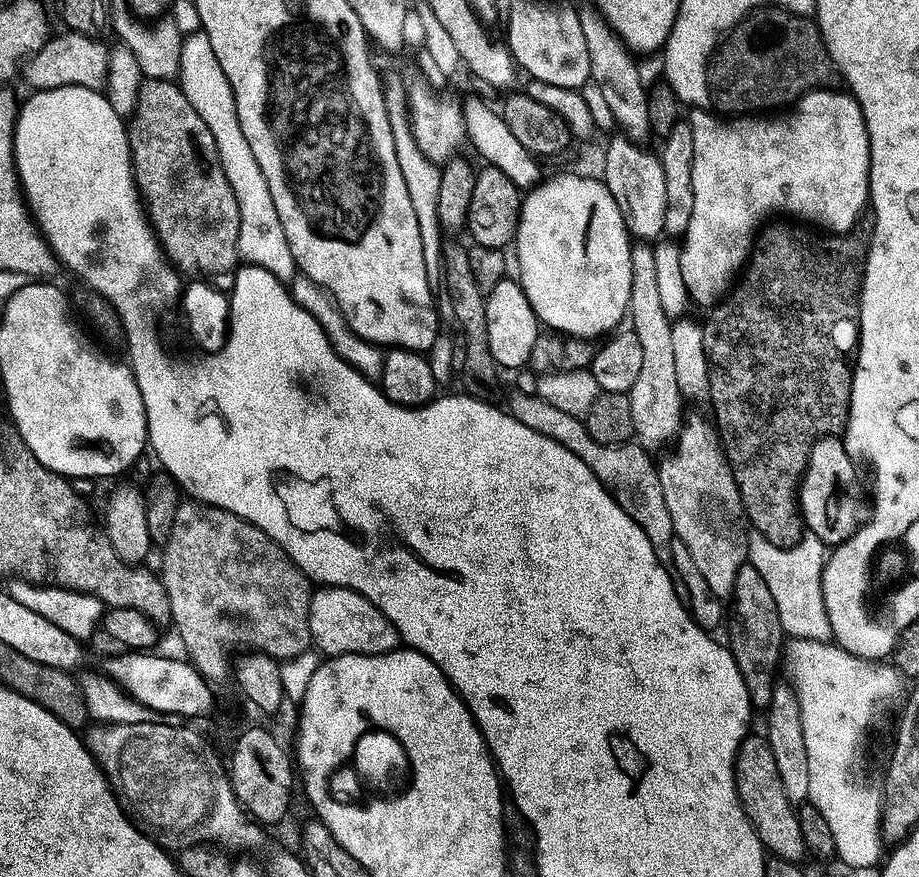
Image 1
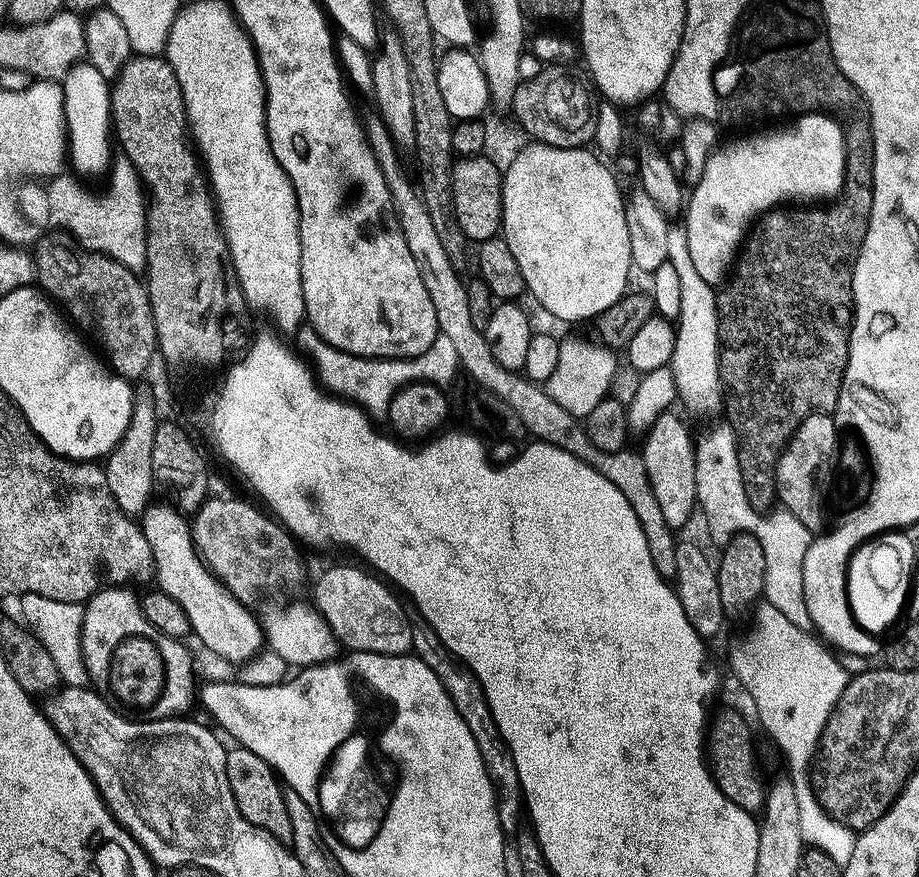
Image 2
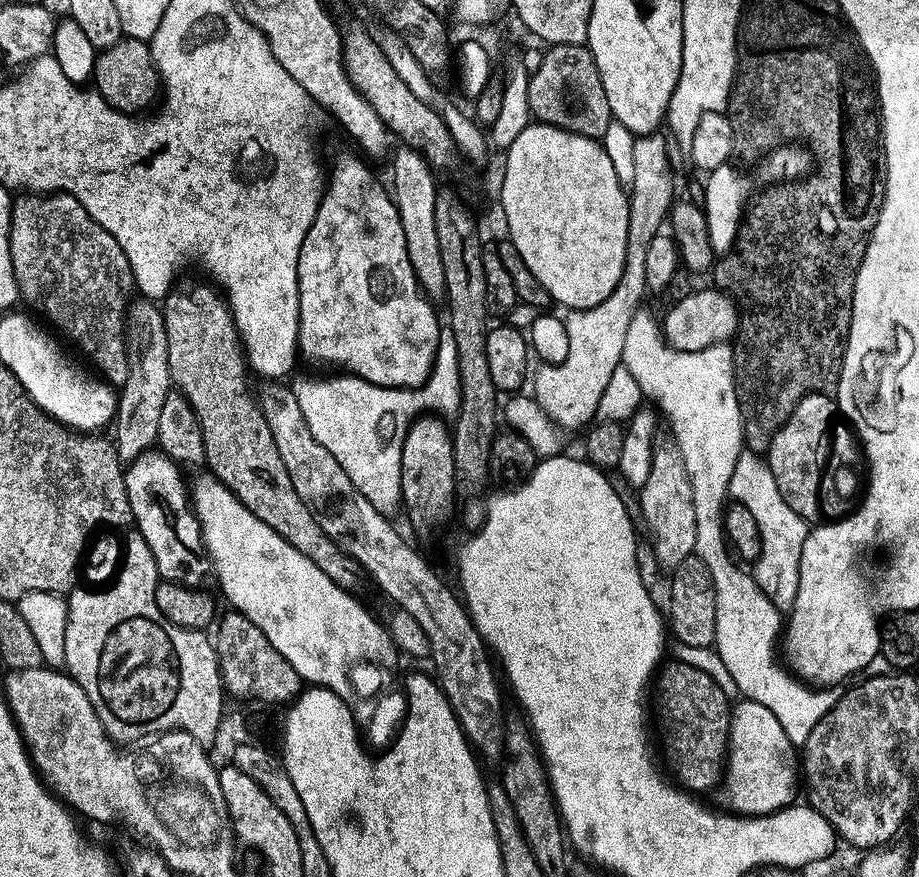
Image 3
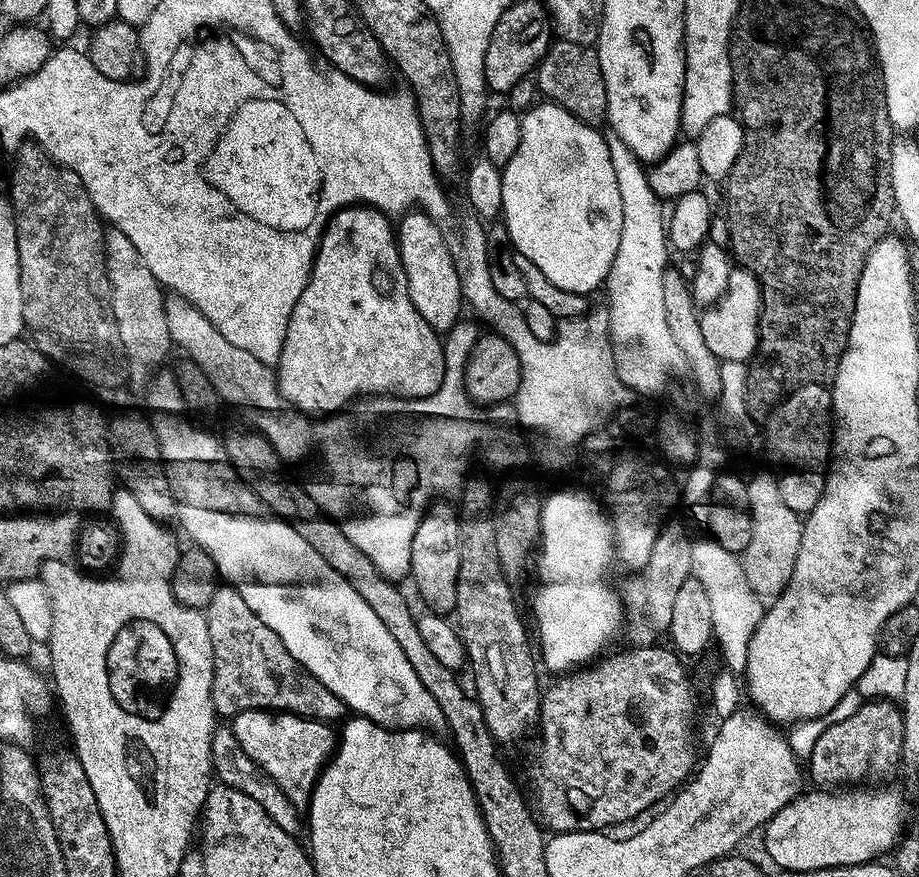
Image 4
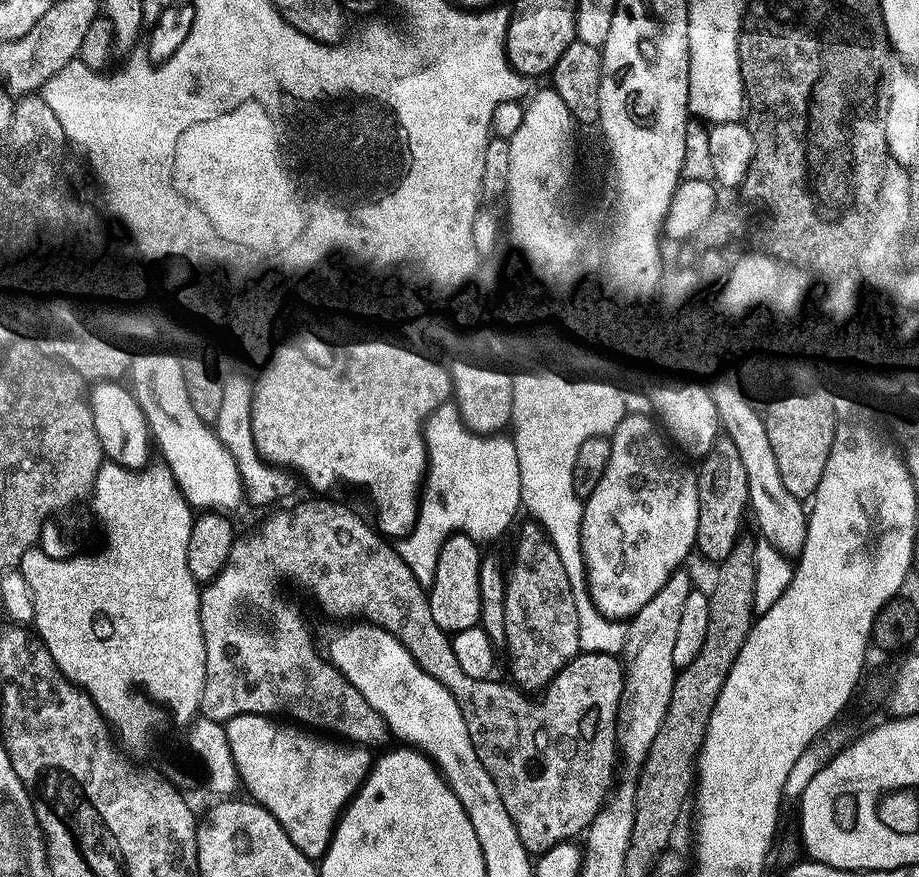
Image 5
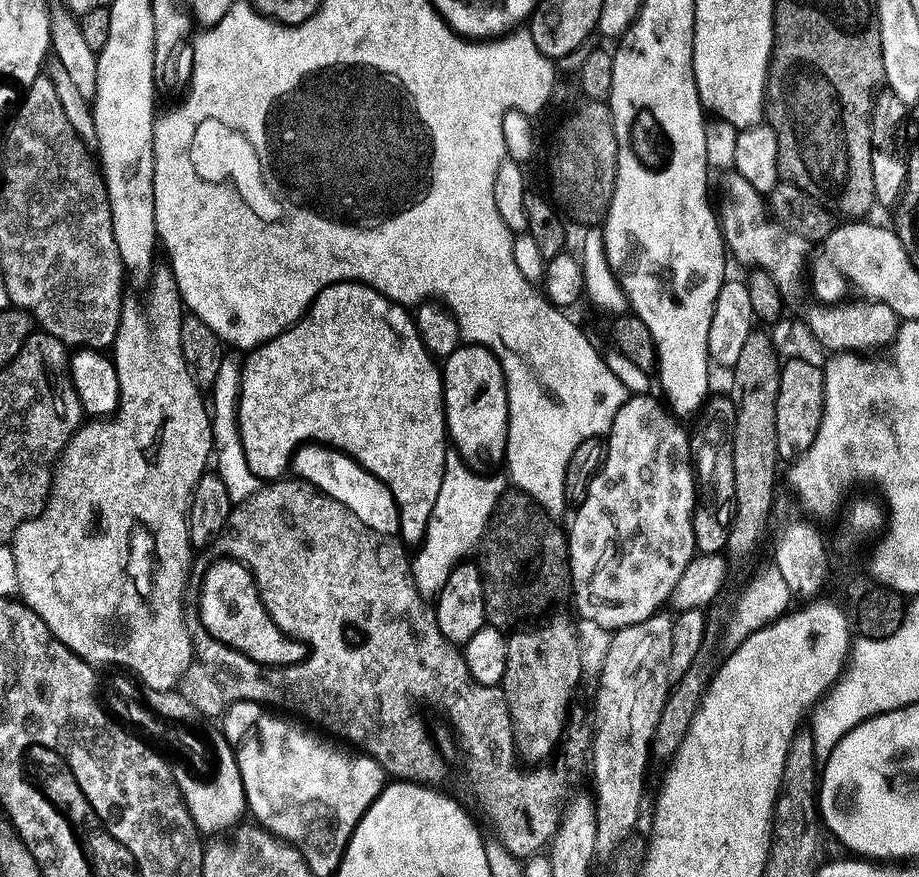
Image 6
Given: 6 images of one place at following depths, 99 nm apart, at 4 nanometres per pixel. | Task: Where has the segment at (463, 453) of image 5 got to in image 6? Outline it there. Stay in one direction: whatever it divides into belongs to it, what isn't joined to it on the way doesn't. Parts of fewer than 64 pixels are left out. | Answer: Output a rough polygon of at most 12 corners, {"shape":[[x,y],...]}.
{"shape":[[449,451],[428,533],[412,560],[439,601],[479,549],[506,491],[503,475]]}

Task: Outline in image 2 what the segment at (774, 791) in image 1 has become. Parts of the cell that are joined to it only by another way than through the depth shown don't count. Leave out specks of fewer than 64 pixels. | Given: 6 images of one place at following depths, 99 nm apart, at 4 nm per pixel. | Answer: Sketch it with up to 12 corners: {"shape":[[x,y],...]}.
{"shape":[[724,712],[706,752],[716,784],[742,810],[763,813],[766,784],[752,728]]}

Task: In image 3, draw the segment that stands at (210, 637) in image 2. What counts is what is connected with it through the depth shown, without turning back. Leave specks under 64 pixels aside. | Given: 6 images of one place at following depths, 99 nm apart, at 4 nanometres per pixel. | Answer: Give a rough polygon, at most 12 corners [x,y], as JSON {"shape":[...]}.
{"shape":[[151,450],[124,481],[161,579],[214,569],[181,467]]}

